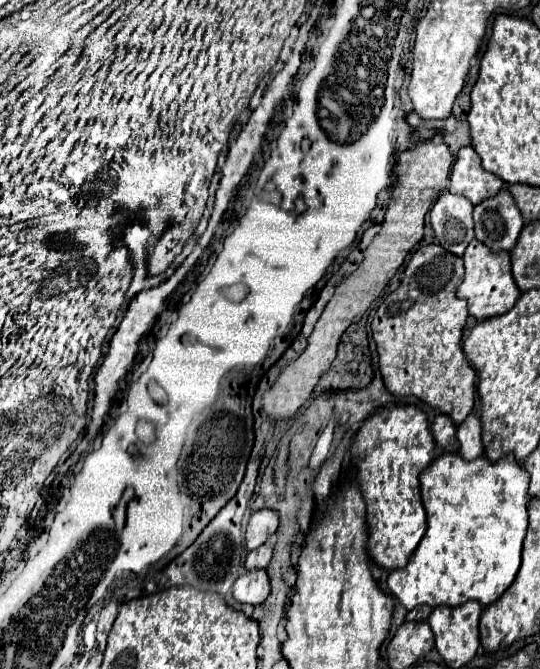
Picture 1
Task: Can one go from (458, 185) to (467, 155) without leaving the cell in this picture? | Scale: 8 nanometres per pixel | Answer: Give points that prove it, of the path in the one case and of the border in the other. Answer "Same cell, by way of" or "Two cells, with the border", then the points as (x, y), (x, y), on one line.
Same cell, by way of (457, 178), (465, 163)

